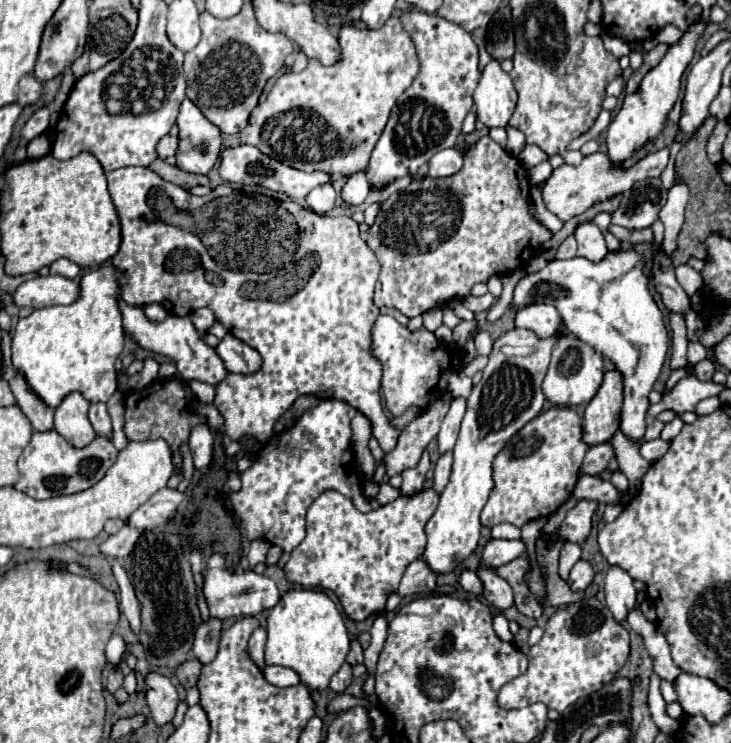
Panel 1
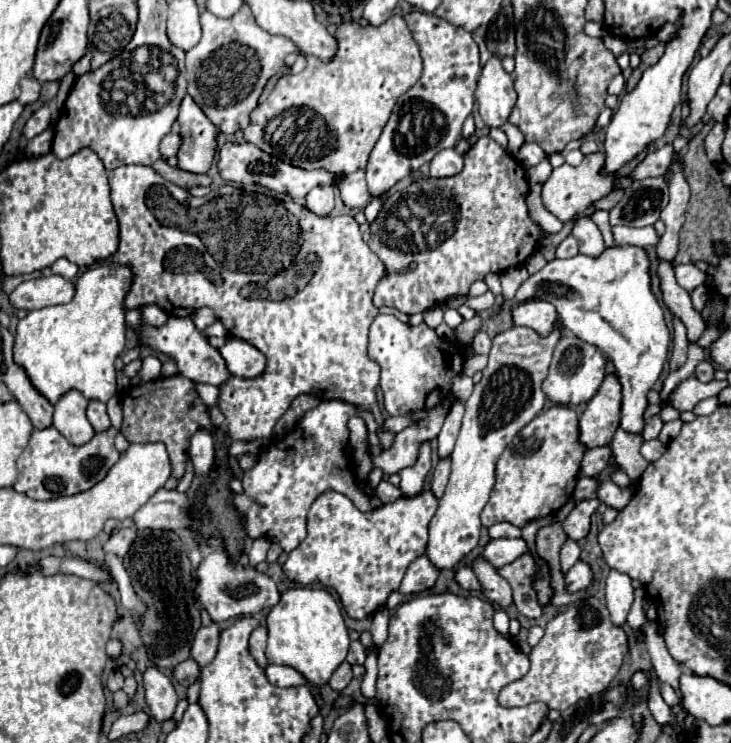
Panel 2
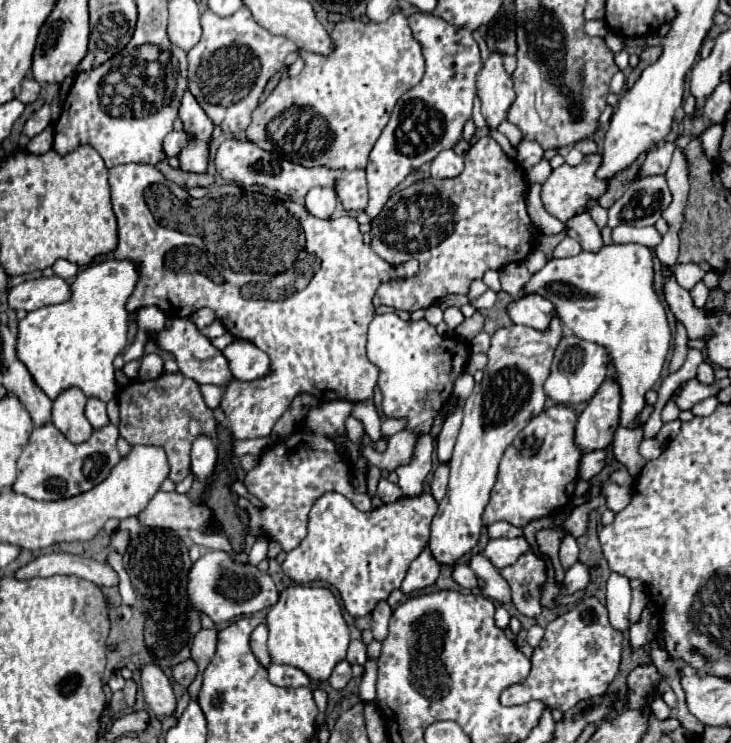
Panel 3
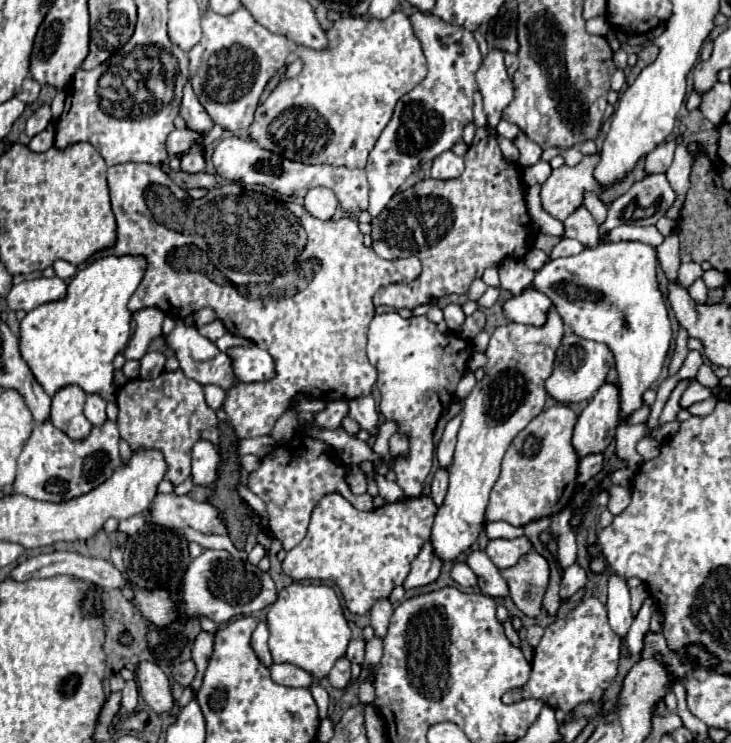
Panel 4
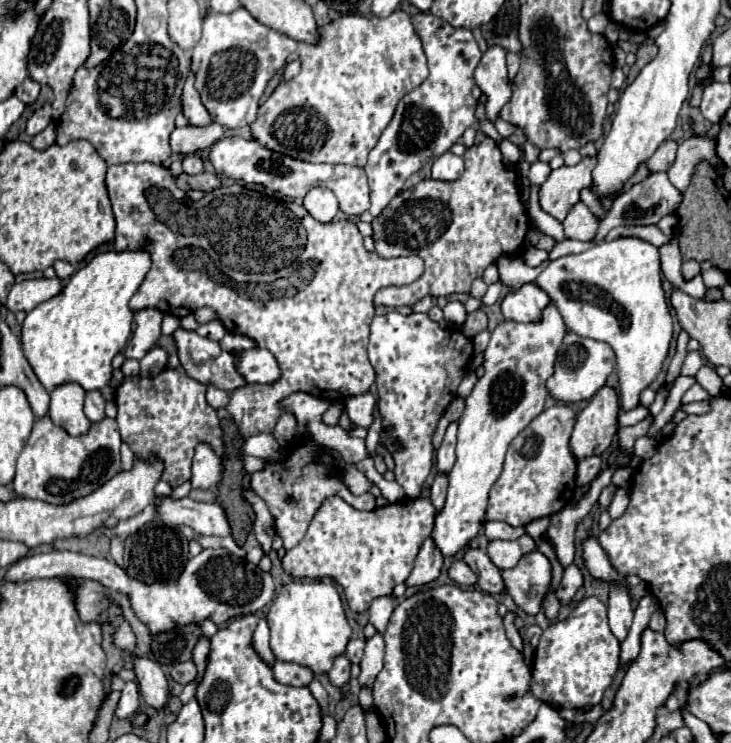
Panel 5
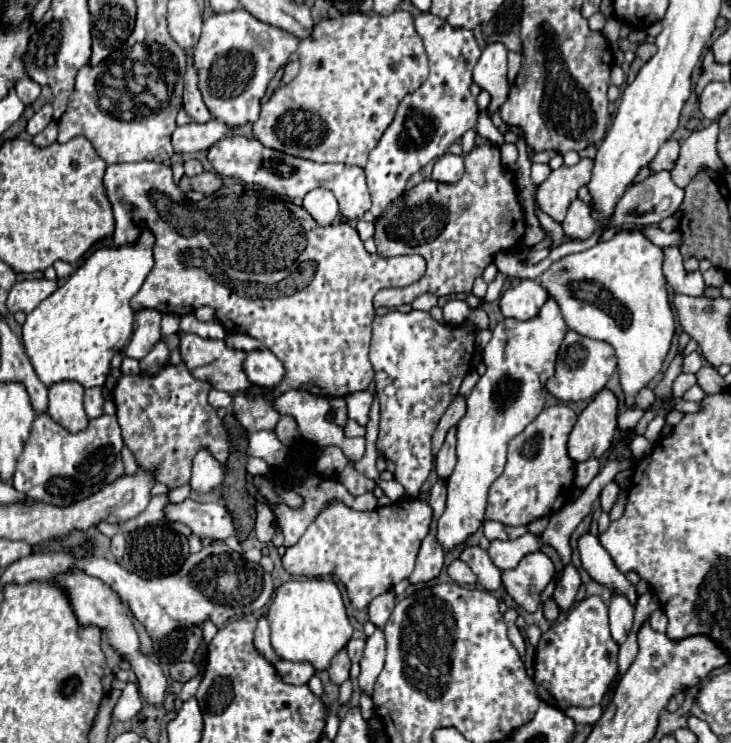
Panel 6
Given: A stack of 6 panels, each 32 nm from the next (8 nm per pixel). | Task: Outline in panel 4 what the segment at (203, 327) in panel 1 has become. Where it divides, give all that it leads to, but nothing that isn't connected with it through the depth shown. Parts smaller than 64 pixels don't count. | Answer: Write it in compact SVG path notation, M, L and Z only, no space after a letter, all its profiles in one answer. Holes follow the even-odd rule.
M200 308L200 310L198 310L198 312L194 312L192 316L194 316L196 326L204 326L204 324L208 324L208 322L216 320L216 314L212 312L212 308Z

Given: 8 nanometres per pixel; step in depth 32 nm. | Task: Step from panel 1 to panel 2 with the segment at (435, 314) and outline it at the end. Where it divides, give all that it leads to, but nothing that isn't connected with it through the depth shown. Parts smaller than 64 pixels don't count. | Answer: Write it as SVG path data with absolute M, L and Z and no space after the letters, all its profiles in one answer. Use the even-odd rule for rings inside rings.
M432 306L424 312L424 322L430 326L430 328L436 328L438 324L442 324L442 308L440 306Z

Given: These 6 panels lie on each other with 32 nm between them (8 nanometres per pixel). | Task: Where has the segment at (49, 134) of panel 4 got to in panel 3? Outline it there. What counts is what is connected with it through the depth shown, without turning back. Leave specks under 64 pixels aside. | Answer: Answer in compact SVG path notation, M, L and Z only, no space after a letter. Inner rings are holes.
M48 126L48 128L44 128L44 132L40 132L38 136L34 136L30 140L26 150L32 152L32 154L44 154L44 152L48 152L52 148L52 140L54 140L54 128Z

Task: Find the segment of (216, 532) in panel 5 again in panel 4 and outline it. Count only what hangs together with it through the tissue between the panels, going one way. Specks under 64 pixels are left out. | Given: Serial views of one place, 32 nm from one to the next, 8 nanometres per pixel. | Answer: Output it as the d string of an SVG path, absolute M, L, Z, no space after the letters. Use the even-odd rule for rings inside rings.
M158 494L154 498L150 506L150 522L172 530L194 528L202 534L228 534L226 522L216 506L176 494Z

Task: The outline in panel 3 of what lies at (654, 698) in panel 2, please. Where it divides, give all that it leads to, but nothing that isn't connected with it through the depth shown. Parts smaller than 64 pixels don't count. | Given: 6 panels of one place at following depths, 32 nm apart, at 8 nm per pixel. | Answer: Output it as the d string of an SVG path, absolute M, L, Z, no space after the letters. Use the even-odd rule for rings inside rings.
M660 696L650 704L650 708L652 708L652 714L656 714L656 718L660 718L660 720L664 720L664 718L672 716L672 710L664 704L664 700L662 700Z

